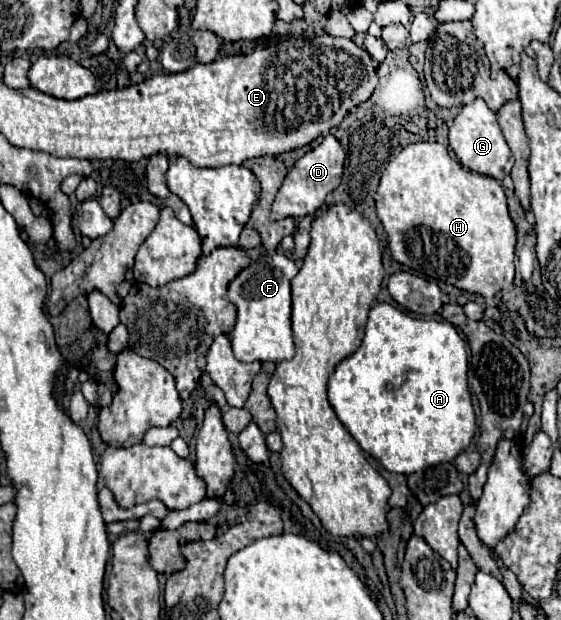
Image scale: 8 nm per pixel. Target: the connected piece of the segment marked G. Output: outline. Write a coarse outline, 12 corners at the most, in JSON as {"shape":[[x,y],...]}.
{"shape":[[481,99],[449,127],[459,163],[501,181],[513,155]]}

